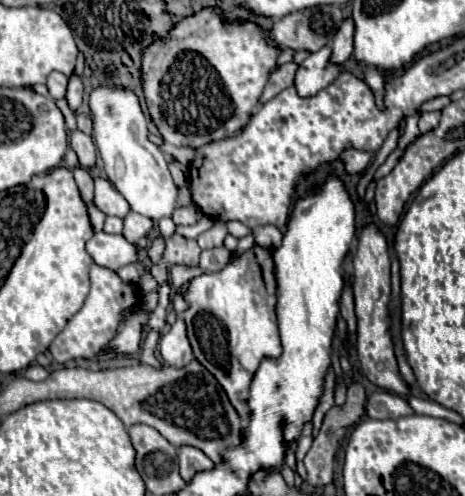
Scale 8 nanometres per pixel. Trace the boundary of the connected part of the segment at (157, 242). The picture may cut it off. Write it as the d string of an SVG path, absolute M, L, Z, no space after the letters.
M162 236L152 240L147 249L147 255L151 259L153 264L157 264L158 261L162 258L164 250L164 239Z

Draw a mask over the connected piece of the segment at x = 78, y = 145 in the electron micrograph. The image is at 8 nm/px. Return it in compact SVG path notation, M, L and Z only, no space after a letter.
M74 130L68 134L70 138L70 146L76 150L78 154L78 160L80 160L80 166L82 168L92 168L94 162L96 162L96 148L94 148L94 142L88 134L80 132L80 130Z

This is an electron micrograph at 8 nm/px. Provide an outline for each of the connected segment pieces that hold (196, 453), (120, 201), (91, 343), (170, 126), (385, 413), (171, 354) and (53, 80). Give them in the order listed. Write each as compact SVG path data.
M182 446L178 452L178 466L180 466L180 476L184 480L190 480L194 472L204 472L206 468L214 468L214 462L202 450L192 446Z
M106 178L94 180L94 202L106 216L124 218L130 212L130 204L114 188L114 184L110 184L110 180L106 180Z
M92 264L90 268L90 294L82 306L82 310L66 324L66 328L52 340L50 352L54 360L74 360L74 358L92 358L106 342L110 342L122 322L122 314L126 310L138 308L142 302L136 286L124 282L114 270Z
M202 8L182 18L166 36L158 36L142 52L142 92L164 142L174 146L200 148L204 144L236 136L250 122L252 110L262 96L266 80L276 70L280 48L266 42L264 32L250 20L228 20L218 8Z
M374 392L366 402L366 414L376 420L386 418L402 418L412 414L412 406L408 404L408 398L398 396L394 392Z
M176 294L172 300L172 308L176 312L176 322L172 324L170 332L162 336L160 340L160 352L166 364L182 368L188 362L194 360L188 336L186 336L186 324L182 320L182 314L186 312L186 300L182 300L182 294Z
M52 72L46 80L46 86L50 90L52 98L64 98L66 96L66 86L68 86L68 78L62 72Z

